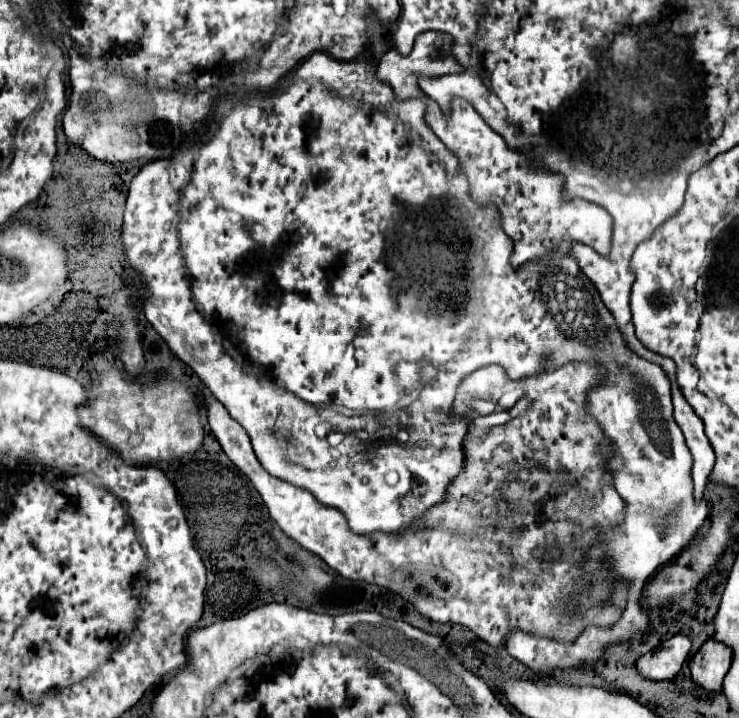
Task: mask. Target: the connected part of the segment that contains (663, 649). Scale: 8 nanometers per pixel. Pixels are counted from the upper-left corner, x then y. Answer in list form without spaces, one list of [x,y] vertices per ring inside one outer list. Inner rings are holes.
[[[674,636],[666,642],[662,642],[656,650],[652,650],[636,660],[638,674],[648,680],[654,680],[654,682],[674,678],[680,672],[682,664],[686,662],[690,646],[692,646],[692,642],[686,636]]]

